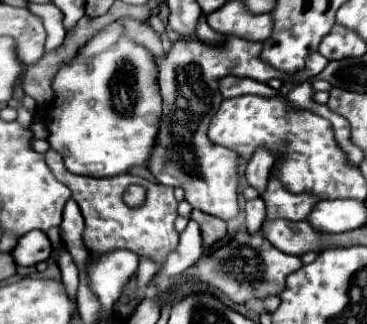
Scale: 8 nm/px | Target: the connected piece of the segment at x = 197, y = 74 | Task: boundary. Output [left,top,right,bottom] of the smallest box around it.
[147,36,329,220]

